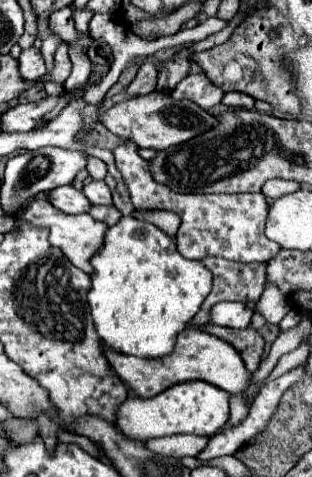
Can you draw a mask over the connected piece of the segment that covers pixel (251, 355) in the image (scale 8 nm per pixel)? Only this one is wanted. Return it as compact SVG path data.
M207 324L201 328L207 334L213 334L225 342L229 342L243 358L245 368L249 372L253 372L259 362L261 362L261 352L263 352L263 338L259 332L245 328L245 330L229 330L223 326L215 326L215 324Z

